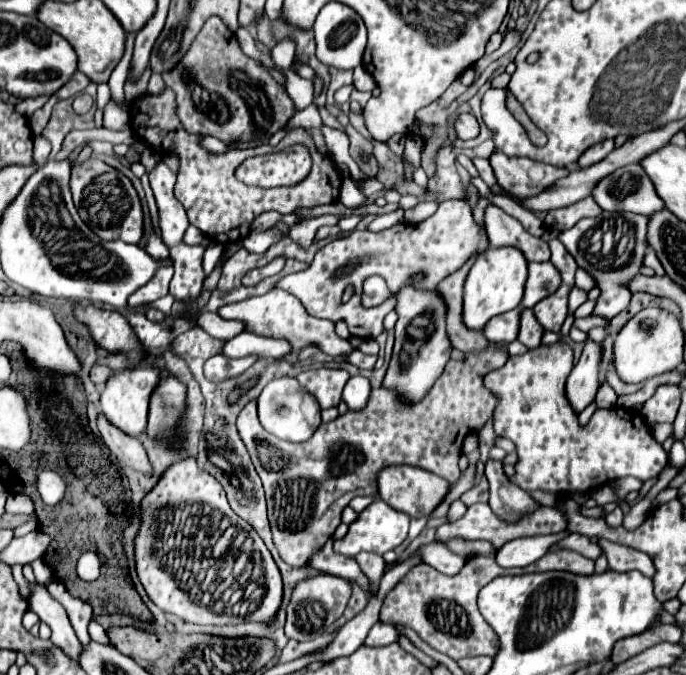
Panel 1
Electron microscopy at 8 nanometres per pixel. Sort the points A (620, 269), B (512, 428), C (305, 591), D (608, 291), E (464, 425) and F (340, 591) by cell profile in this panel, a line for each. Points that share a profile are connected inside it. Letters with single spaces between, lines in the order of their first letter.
A D
B
C F
E

